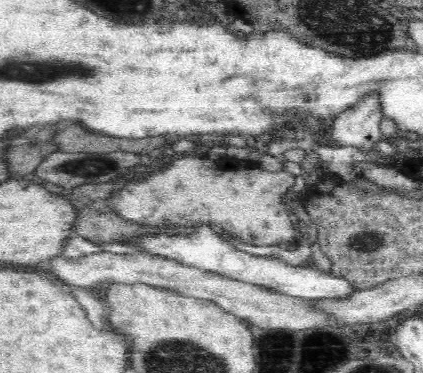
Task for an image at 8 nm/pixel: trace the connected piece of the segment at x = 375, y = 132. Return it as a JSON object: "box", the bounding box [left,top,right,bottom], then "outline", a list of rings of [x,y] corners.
{"box":[323,93,383,151],"outline":[[[376,93],[363,97],[337,116],[326,126],[323,142],[328,140],[331,141],[329,145],[369,151],[383,139],[379,130],[383,114]]]}

